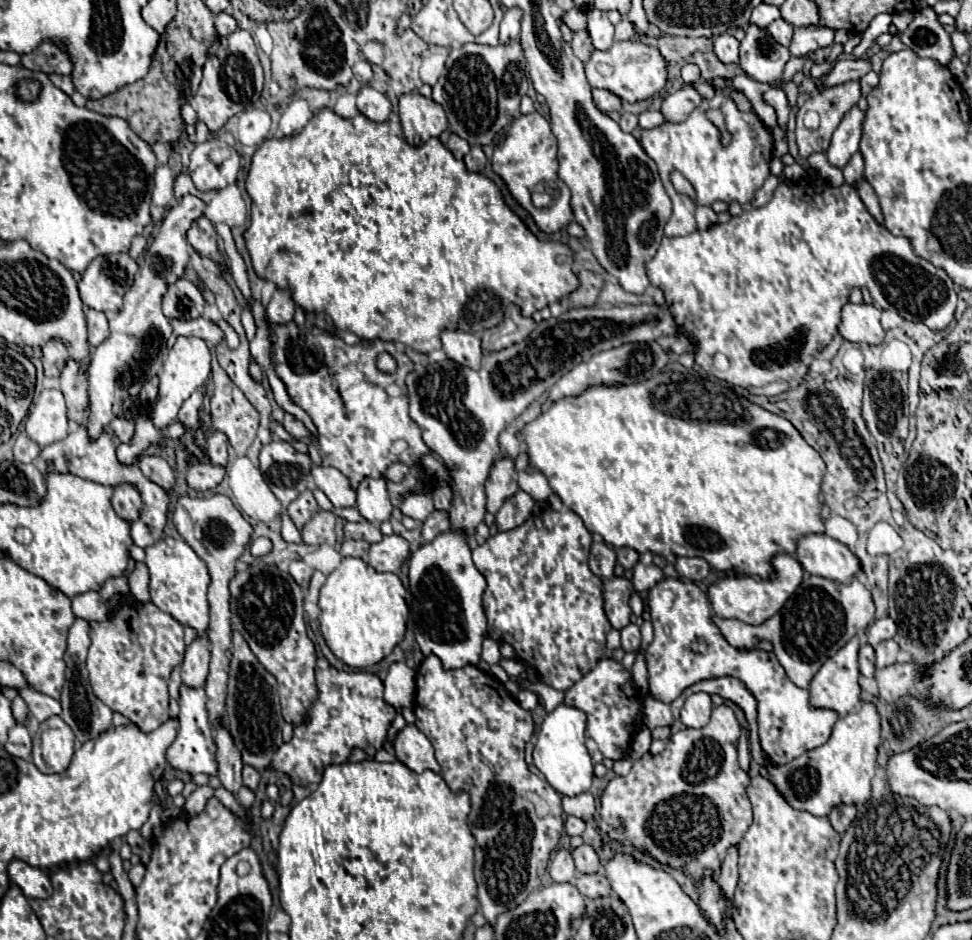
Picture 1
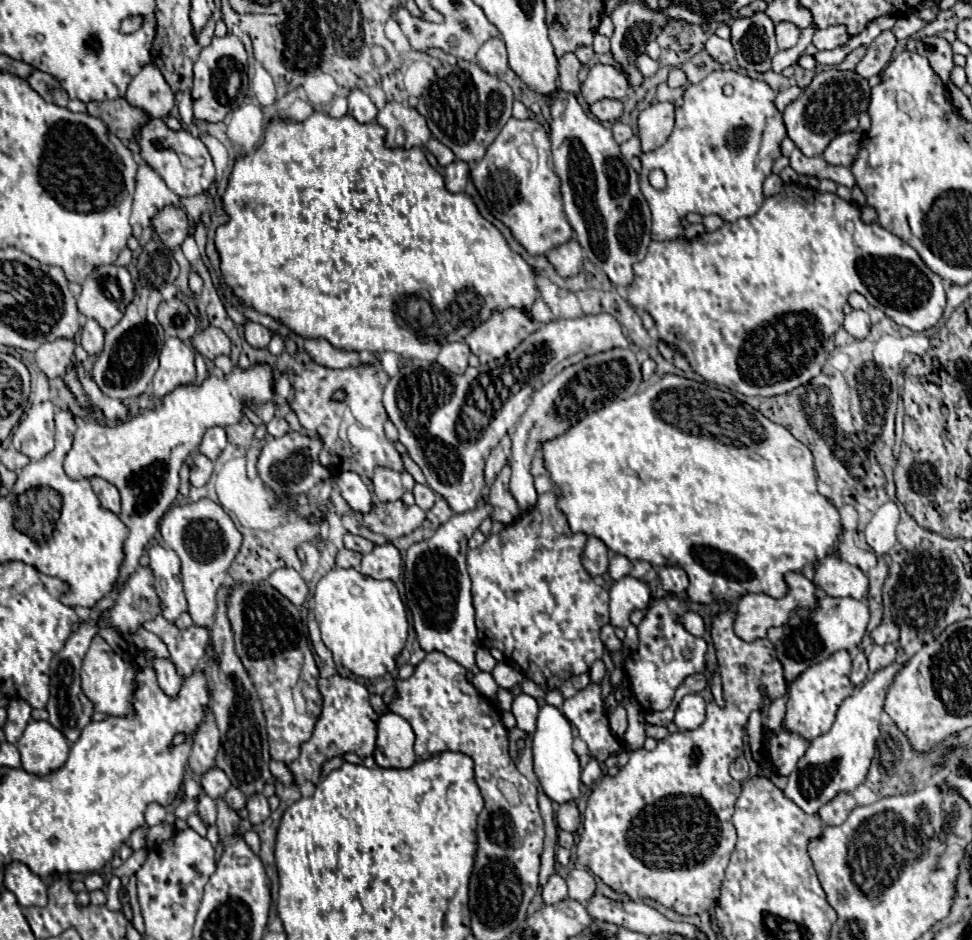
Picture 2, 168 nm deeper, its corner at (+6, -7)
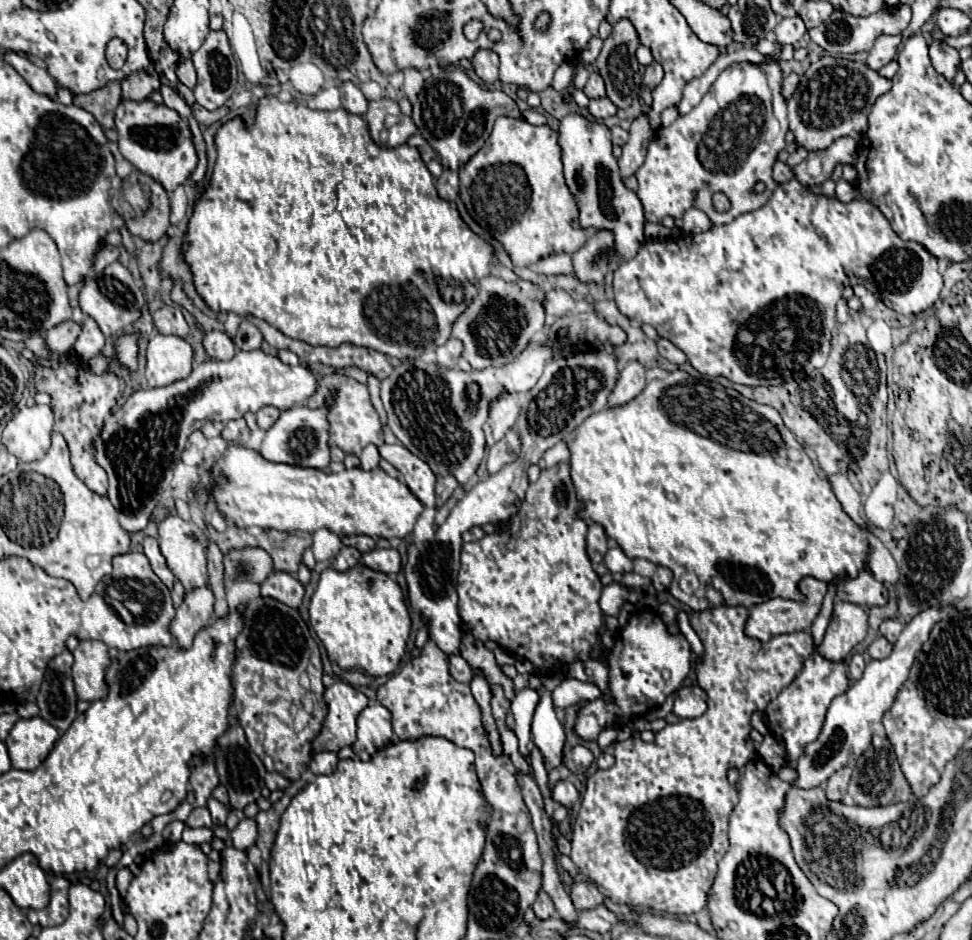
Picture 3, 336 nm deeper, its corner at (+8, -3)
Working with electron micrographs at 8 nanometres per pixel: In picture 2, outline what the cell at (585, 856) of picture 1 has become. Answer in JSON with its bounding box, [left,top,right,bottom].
[566,868,596,902]

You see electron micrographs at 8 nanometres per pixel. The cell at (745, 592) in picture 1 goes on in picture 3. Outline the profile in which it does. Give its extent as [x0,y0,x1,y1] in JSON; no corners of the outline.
[746,578,828,640]

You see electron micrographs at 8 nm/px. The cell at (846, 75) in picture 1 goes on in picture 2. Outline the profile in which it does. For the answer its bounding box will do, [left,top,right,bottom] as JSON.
[856,32,896,78]

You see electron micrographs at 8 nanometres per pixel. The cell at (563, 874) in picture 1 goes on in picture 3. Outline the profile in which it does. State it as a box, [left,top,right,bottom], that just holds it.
[534,890,556,918]

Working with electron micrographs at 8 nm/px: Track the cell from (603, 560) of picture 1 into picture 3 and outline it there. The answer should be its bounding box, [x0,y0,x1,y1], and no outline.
[586,522,608,564]

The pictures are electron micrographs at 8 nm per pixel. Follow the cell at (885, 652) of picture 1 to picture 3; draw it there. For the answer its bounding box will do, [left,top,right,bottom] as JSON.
[868,636,892,658]

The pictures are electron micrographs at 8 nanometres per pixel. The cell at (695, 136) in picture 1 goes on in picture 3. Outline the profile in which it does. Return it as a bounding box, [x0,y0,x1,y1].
[636,58,788,226]

